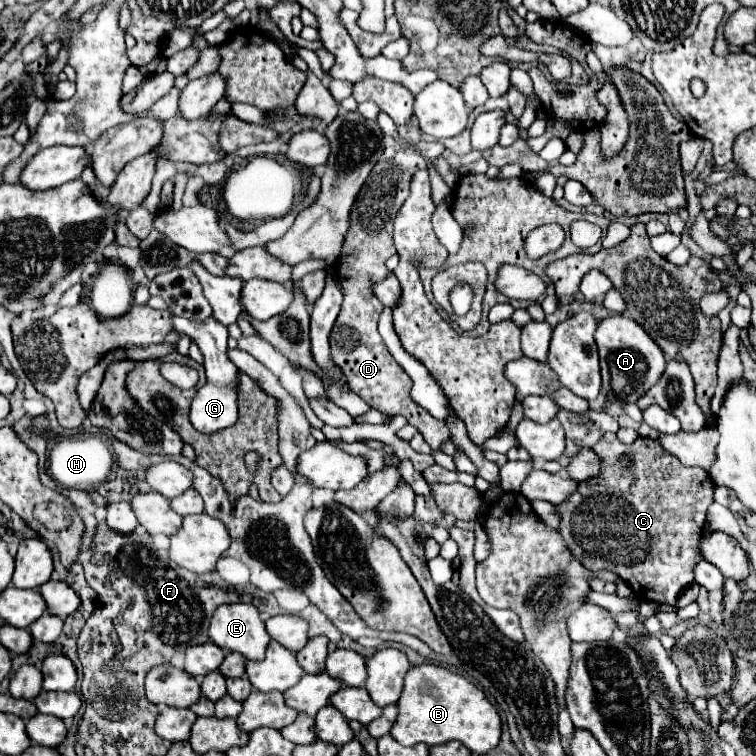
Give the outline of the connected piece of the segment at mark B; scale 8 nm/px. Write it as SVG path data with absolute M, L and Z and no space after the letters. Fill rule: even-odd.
M432 663L410 667L404 677L404 689L398 701L398 709L400 713L390 735L400 745L412 747L416 743L426 743L432 747L456 739L464 743L472 753L482 755L496 749L496 745L500 743L502 719L484 691L470 683L466 677L444 667Z

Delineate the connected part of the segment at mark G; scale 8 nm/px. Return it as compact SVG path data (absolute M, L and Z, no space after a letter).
M174 317L174 329L190 335L194 339L194 343L200 347L200 351L204 355L206 377L208 377L208 383L202 389L198 389L198 393L192 401L190 423L194 425L196 431L206 433L206 435L216 433L216 431L226 429L226 427L232 427L236 423L236 417L238 417L238 409L236 409L236 375L238 375L238 369L226 357L226 349L228 349L226 327L220 325L220 321L216 321L214 317L208 317L204 321L200 321L200 319L188 321L186 317Z

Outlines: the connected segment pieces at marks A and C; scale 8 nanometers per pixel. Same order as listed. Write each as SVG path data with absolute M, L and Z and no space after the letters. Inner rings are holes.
M610 315L598 323L596 329L596 345L600 353L602 367L602 391L612 403L626 405L636 403L642 395L646 395L658 381L666 369L666 355L662 349L648 337L648 333L626 315Z
M606 433L594 445L594 451L602 459L602 475L580 483L580 489L564 505L558 505L562 513L560 535L568 541L574 557L588 569L612 569L632 587L636 597L676 605L680 593L694 583L692 567L702 559L698 541L706 529L708 507L714 501L710 475L704 469L684 467L658 441L646 437L626 445L614 433Z

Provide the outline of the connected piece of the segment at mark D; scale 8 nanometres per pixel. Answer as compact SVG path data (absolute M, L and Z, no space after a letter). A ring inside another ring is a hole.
M402 147L394 159L390 161L378 161L376 169L368 175L364 187L358 193L358 199L352 207L350 215L350 231L344 241L344 249L340 255L340 261L336 265L336 275L344 291L344 303L340 309L340 315L332 327L330 333L330 351L332 361L342 369L346 383L350 389L360 395L372 409L378 409L386 415L404 415L408 423L416 425L426 443L432 449L440 449L442 441L450 437L450 431L444 421L434 419L428 411L420 409L410 399L412 379L396 365L394 357L388 353L380 333L378 333L378 315L382 313L382 303L372 293L372 281L384 279L388 275L386 259L396 253L394 249L394 217L406 197L410 195L410 179L416 173L416 169L424 169L428 163L420 155L418 149Z

